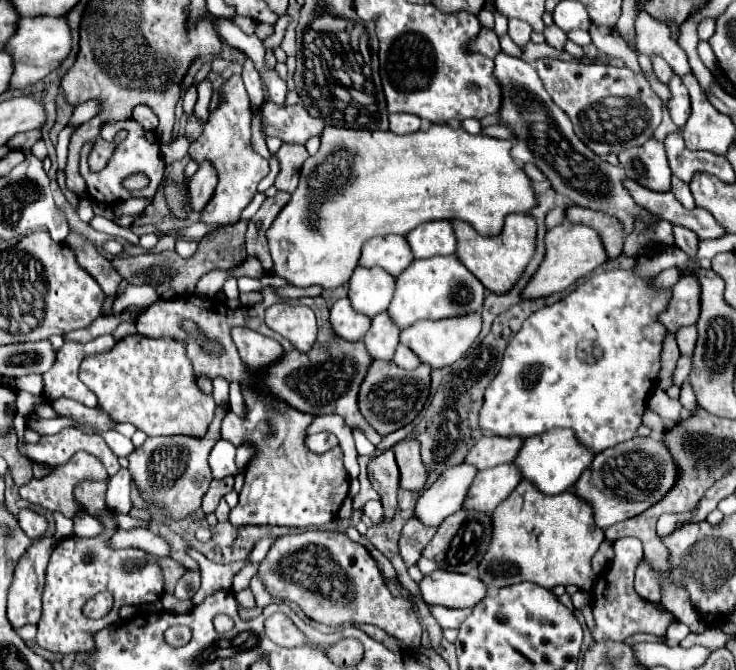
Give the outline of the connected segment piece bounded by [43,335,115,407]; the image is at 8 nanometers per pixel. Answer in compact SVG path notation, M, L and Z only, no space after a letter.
M101 335L89 343L73 343L73 341L65 343L57 351L57 357L51 369L43 373L43 381L45 381L43 399L53 401L57 397L69 397L87 407L96 407L97 397L79 379L79 368L85 357L107 353L113 349L113 345L115 345L115 339L111 335Z

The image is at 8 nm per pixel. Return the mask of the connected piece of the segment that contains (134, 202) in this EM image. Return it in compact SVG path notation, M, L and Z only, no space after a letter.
M131 197L119 205L115 205L117 215L137 215L145 209L145 205L149 205L151 199L139 199L139 197Z

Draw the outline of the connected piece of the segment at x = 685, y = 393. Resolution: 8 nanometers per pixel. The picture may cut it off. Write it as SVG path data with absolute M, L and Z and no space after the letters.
M685 381L683 385L681 385L681 397L679 397L679 401L681 401L681 405L683 405L683 409L685 409L685 413L687 415L691 415L691 411L695 409L695 393L693 393L693 389L691 389L691 385L689 385L689 381Z

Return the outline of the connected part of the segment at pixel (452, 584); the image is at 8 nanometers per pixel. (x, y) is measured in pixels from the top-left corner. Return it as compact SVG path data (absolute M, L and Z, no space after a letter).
M433 571L419 583L421 597L431 605L443 607L475 607L485 597L485 585L477 577Z

